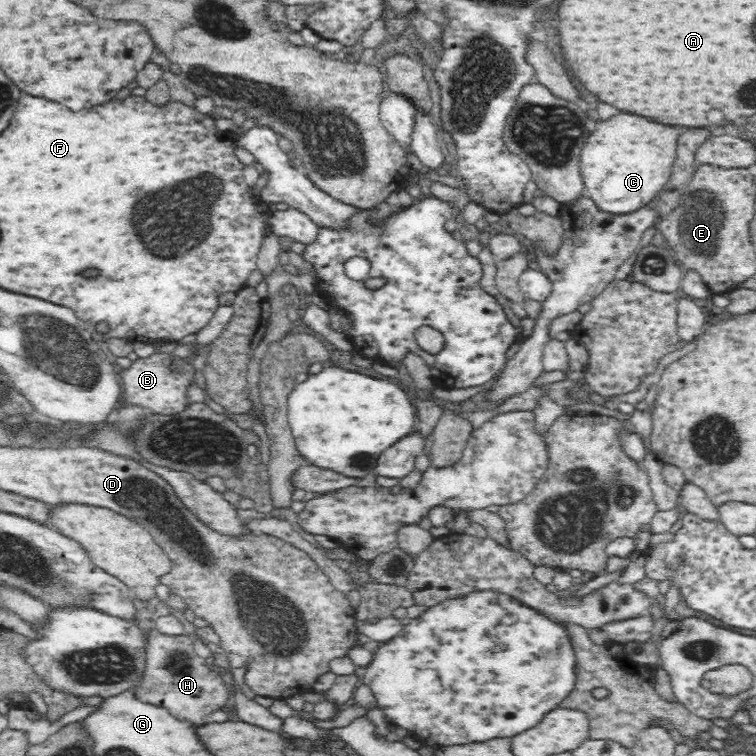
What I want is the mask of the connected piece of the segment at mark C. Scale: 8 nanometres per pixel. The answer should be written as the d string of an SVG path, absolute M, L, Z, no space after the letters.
M618 114L612 116L610 120L598 122L596 130L590 134L590 140L586 140L579 154L578 167L583 178L584 195L590 197L598 210L612 215L628 215L652 204L669 180L670 166L674 164L676 138L678 138L678 130L674 126L654 124L644 116Z

